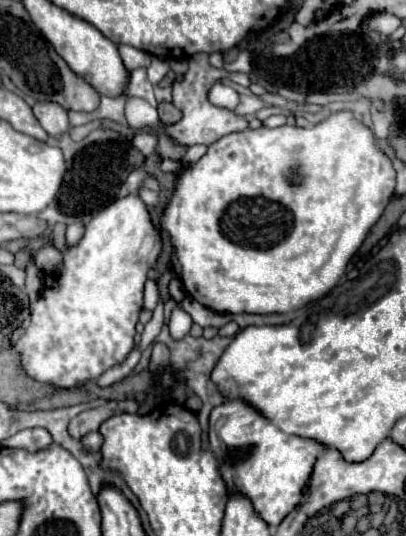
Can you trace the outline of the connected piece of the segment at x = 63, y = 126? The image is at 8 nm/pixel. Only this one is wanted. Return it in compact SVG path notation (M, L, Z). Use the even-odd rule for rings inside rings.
M37 102L33 106L33 114L39 120L41 128L53 136L53 138L61 138L67 130L69 130L69 122L67 122L67 112L61 110L61 106L53 104L53 102Z

